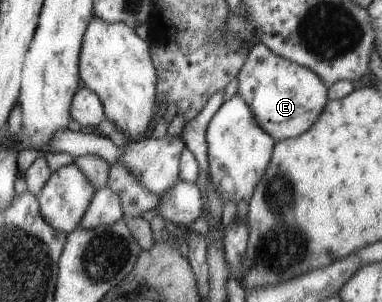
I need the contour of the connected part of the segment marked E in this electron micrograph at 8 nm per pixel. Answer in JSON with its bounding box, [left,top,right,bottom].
[238,40,329,143]

